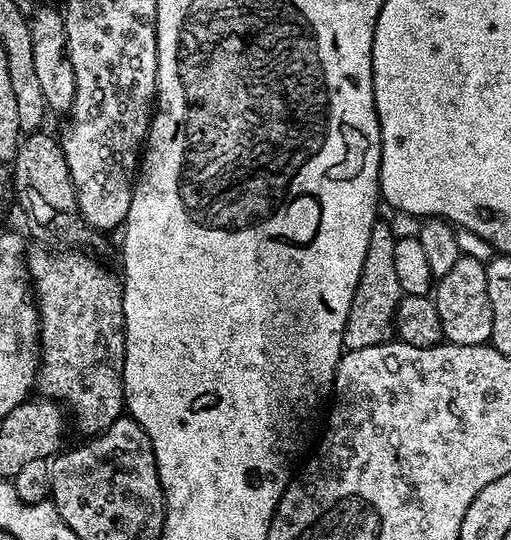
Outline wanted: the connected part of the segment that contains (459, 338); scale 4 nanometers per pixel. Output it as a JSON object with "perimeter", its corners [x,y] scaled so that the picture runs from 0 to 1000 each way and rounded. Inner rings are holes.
{"perimeter":[[[904,470],[881,504],[857,519],[849,533],[849,557],[869,613],[867,628],[881,637],[928,641],[963,628],[963,561],[953,544],[949,483],[932,474]]]}

